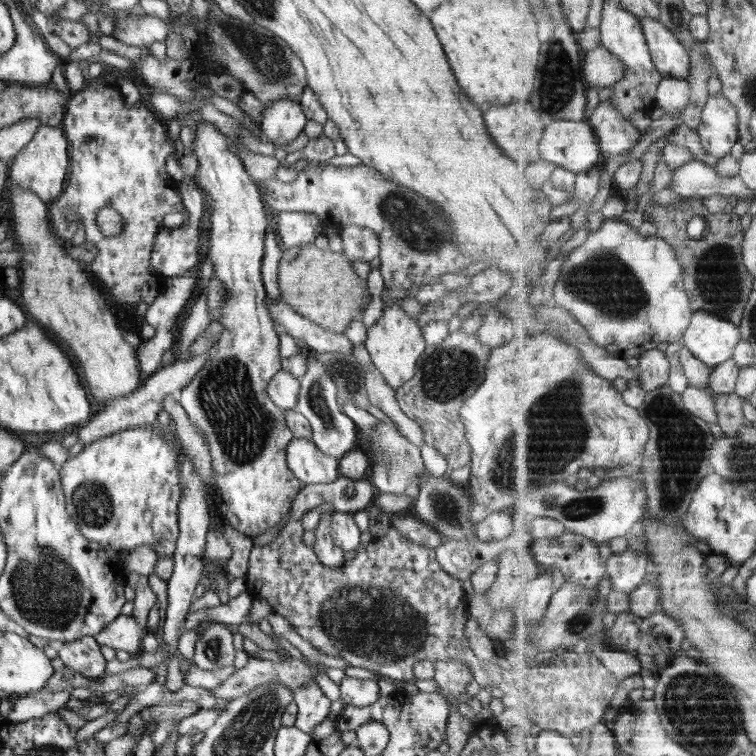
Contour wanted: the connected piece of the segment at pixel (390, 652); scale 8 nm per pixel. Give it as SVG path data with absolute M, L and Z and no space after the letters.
M289 520L276 539L273 539L266 545L251 548L248 570L245 575L246 586L248 591L253 593L253 597L256 599L266 598L266 602L270 604L272 611L277 612L280 616L284 616L291 624L292 628L294 628L296 634L300 635L304 641L308 641L322 654L327 654L328 656L334 656L336 658L344 658L349 666L366 668L366 670L371 670L380 678L391 678L395 682L405 683L414 681L413 666L416 661L428 659L433 663L445 661L446 659L462 661L470 667L474 679L482 686L482 688L490 688L490 683L493 681L493 678L490 675L495 671L495 667L489 665L488 668L488 665L484 665L484 661L480 661L476 658L464 635L463 630L468 616L468 597L466 596L464 589L462 589L462 581L453 575L448 574L440 566L435 555L435 549L412 542L395 528L390 527L384 536L372 540L366 547L360 546L357 549L356 555L350 560L345 561L341 568L330 568L324 566L318 560L317 554L313 551L313 547L306 546L306 543L303 541L304 533L305 530L303 529L300 520Z

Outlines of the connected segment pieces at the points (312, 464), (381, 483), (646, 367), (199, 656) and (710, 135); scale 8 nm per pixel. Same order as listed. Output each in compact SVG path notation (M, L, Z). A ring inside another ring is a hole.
M292 438L286 447L287 465L302 485L334 482L339 472L339 459L324 454L311 440Z
M380 423L374 429L362 432L358 431L358 438L361 444L372 450L373 474L372 484L378 488L379 492L392 495L407 495L412 501L418 498L419 484L428 471L424 468L422 457L420 457L420 447L410 443L408 439L402 437L402 433L394 425L384 425Z
M660 348L650 350L640 358L642 386L648 391L668 386L673 372L672 360Z
M210 623L200 629L192 663L202 670L217 670L234 664L234 629L226 623Z
M724 90L711 96L703 112L703 123L698 129L702 144L715 161L732 154L740 136L739 108L725 95Z

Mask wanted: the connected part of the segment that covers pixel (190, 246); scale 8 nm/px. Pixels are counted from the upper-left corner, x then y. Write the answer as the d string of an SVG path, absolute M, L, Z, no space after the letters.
M183 181L178 182L178 195L182 199L187 219L178 228L168 228L161 226L157 231L152 243L152 250L150 255L150 264L153 270L160 278L174 278L198 271L201 264L198 263L198 242L200 242L200 219L202 217L202 208L205 195L196 184L190 184L188 188L182 188Z

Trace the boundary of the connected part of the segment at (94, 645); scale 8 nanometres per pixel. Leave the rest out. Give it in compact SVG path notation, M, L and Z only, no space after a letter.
M92 636L59 645L58 656L71 672L86 678L100 677L106 668L107 660L103 657L101 646Z

